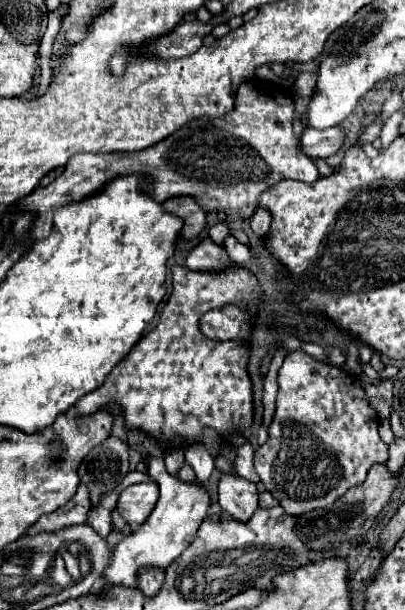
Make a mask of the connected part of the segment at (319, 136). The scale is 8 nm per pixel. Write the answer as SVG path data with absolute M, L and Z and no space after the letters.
M307 127L299 139L299 145L309 159L325 159L341 149L343 131L339 127L329 127L323 131Z

